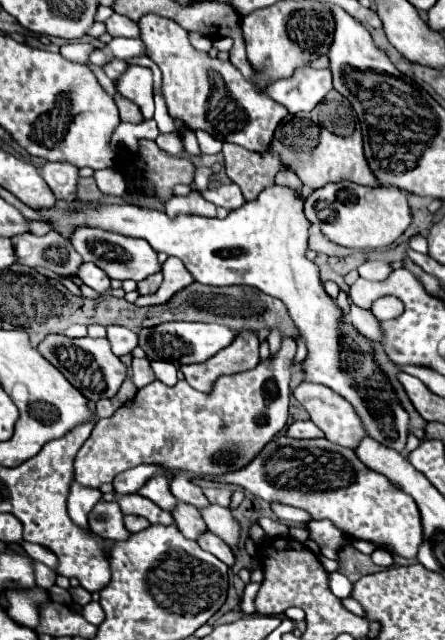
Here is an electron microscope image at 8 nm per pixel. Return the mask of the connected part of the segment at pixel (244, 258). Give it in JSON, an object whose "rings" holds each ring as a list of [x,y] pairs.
{"rings":[[[274,185],[264,189],[254,201],[230,211],[226,219],[196,215],[168,219],[164,211],[132,203],[90,205],[82,201],[56,201],[54,207],[38,213],[52,227],[90,225],[130,237],[142,237],[154,251],[178,257],[198,283],[214,287],[252,285],[266,295],[278,297],[288,307],[288,313],[308,347],[308,355],[300,363],[304,381],[322,383],[342,395],[354,407],[372,439],[402,451],[408,437],[408,413],[400,405],[386,373],[382,373],[376,363],[374,343],[358,333],[352,323],[342,319],[344,313],[336,299],[324,291],[318,267],[306,259],[310,221],[304,217],[302,205],[304,195],[298,197],[292,189]]]}

